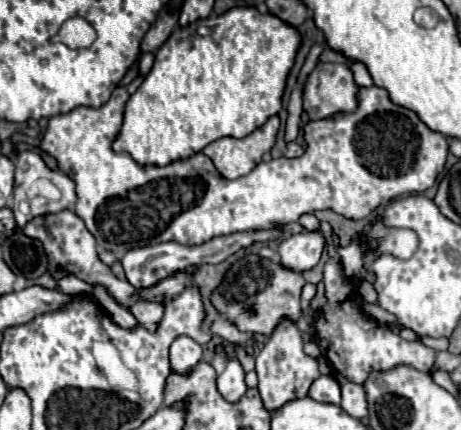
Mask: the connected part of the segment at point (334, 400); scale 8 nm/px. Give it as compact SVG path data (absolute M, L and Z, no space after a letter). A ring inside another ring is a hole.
M319 376L313 386L311 394L313 400L325 402L325 404L341 404L341 386L333 376Z

